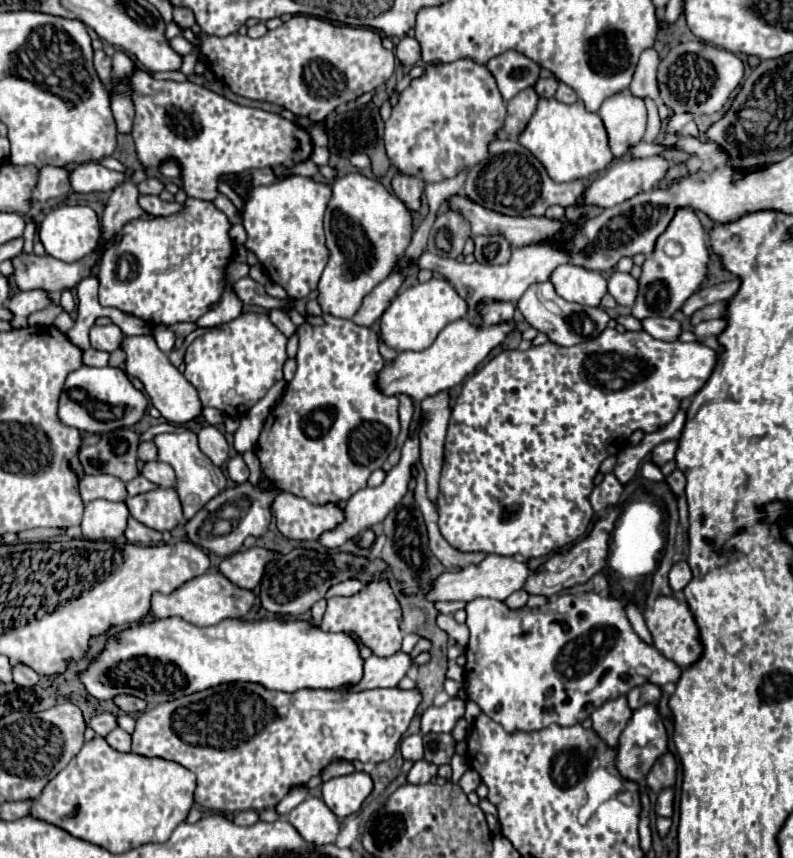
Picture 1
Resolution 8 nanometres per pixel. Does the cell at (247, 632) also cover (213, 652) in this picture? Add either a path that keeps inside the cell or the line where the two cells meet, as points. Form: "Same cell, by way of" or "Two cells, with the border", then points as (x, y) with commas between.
Same cell, by way of (225, 647)

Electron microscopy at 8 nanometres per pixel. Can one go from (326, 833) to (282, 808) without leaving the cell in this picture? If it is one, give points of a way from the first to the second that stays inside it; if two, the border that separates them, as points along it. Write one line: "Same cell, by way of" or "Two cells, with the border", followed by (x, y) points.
Two cells, with the border (287, 819), (288, 814), (295, 807), (297, 807), (299, 803), (302, 803), (305, 799), (308, 799), (312, 794)

